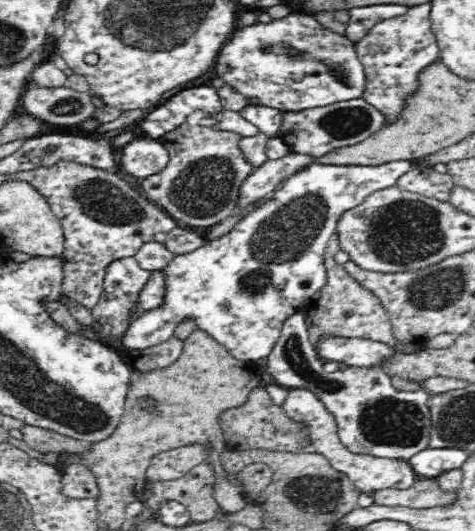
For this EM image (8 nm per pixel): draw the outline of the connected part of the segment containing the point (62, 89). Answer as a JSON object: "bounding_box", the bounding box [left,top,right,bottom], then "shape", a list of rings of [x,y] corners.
{"bounding_box":[21,85,97,126],"shape":[[[66,85],[52,88],[28,86],[23,92],[21,103],[28,115],[57,126],[77,126],[92,118],[97,108],[89,92],[79,92]]]}

